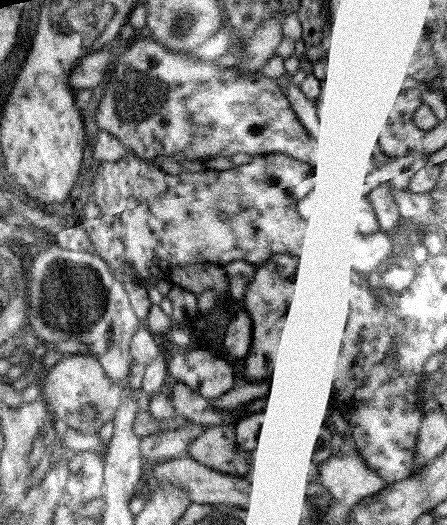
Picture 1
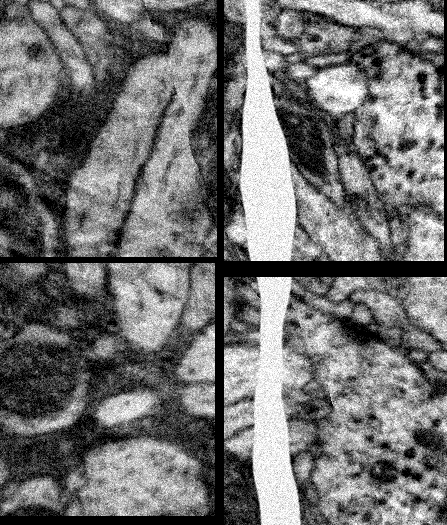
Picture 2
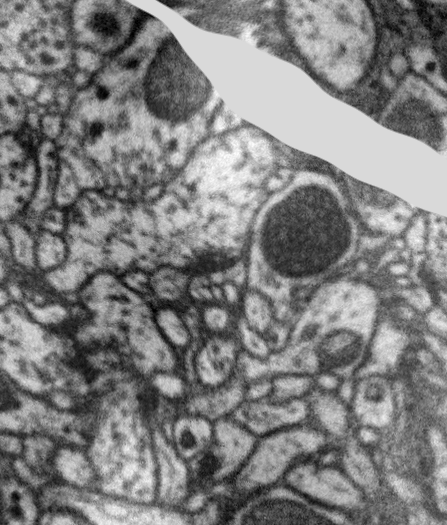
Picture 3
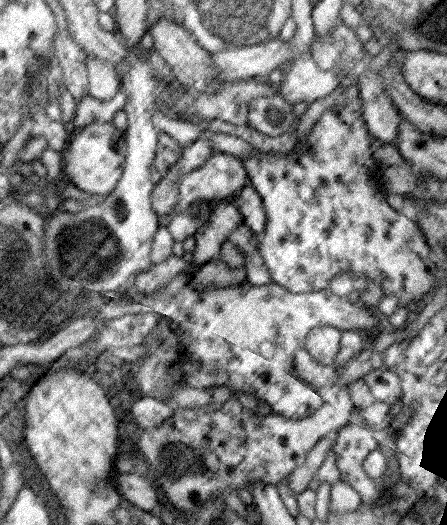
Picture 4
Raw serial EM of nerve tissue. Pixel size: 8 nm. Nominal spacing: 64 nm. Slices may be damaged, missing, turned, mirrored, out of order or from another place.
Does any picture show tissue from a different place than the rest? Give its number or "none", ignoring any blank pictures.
2

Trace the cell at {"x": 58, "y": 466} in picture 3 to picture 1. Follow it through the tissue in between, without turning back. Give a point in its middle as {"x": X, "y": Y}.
{"x": 436, "y": 432}

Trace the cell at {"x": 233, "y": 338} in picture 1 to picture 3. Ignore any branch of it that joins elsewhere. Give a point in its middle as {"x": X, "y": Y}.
{"x": 169, "y": 321}

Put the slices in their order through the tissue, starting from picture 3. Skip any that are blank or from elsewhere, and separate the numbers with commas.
3, 1, 4

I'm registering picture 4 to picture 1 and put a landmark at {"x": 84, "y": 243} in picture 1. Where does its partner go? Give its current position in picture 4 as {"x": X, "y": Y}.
{"x": 138, "y": 326}

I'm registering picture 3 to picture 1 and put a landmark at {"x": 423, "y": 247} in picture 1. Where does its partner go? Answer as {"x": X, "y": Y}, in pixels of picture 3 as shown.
{"x": 11, "y": 298}

